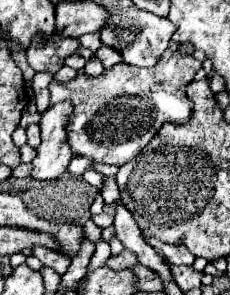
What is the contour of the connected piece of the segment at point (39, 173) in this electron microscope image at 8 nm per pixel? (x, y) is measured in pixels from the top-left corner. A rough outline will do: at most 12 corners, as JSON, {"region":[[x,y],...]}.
{"region":[[70,101],[42,113],[42,143],[30,177],[66,173],[74,157],[66,141]]}

